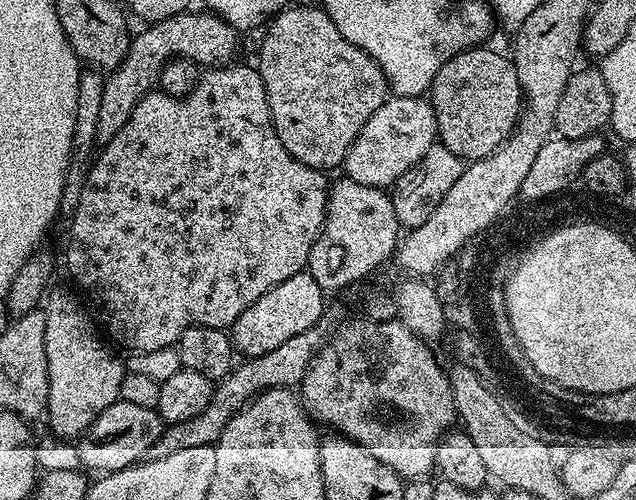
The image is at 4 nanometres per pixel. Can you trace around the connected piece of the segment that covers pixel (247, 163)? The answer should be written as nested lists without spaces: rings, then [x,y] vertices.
[[[230,62],[210,67],[197,77],[197,83],[188,96],[169,96],[166,92],[154,90],[137,101],[131,118],[111,142],[107,142],[96,153],[88,169],[85,185],[77,207],[71,213],[73,221],[69,224],[69,245],[65,248],[65,264],[73,275],[73,280],[97,303],[100,323],[105,323],[104,331],[109,331],[108,339],[114,345],[122,344],[130,353],[163,350],[176,345],[179,334],[191,326],[211,326],[212,328],[232,329],[233,324],[267,290],[287,282],[297,272],[306,271],[311,246],[325,221],[325,207],[329,201],[330,181],[325,181],[326,173],[312,168],[287,154],[287,146],[279,142],[279,134],[273,125],[269,99],[263,86],[263,78],[256,67]]]

